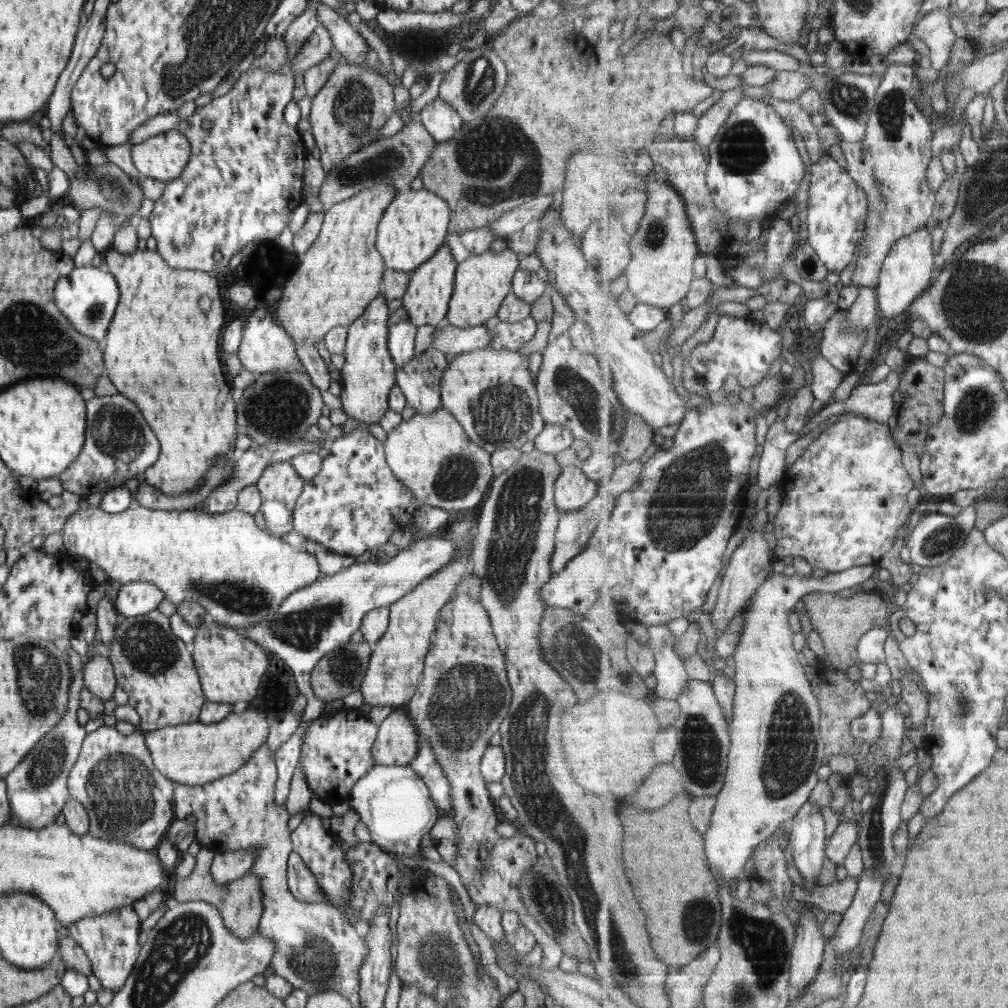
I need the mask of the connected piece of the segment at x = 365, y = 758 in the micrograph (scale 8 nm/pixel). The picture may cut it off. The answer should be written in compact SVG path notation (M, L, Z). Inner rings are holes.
M348 707L334 714L324 712L320 717L309 727L298 761L312 794L330 804L349 802L354 784L376 766L372 746L379 728L366 714Z

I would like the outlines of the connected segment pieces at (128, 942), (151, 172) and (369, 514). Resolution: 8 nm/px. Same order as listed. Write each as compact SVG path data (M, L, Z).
M132 906L120 907L102 915L89 916L73 922L68 926L69 933L74 937L90 960L92 972L102 987L117 993L130 976L140 952L140 919Z
M177 130L160 133L145 139L142 143L133 146L131 151L132 162L136 171L142 178L160 180L166 184L180 176L190 162L191 145L188 140Z
M356 428L348 436L334 438L333 442L328 445L328 455L324 456L322 460L320 472L316 474L312 480L305 481L303 491L300 493L298 500L296 501L296 506L294 507L294 531L300 533L308 540L312 540L312 542L318 542L318 544L324 546L328 552L340 553L342 556L351 556L352 558L355 558L364 552L372 550L372 548L374 550L378 548L378 546L386 544L386 542L389 541L390 536L392 536L396 530L410 528L410 526L412 526L412 517L414 517L412 514L414 514L414 511L420 506L421 502L416 499L413 492L408 487L404 486L404 484L394 476L390 467L388 467L384 454L383 442L373 435L370 435L368 431Z

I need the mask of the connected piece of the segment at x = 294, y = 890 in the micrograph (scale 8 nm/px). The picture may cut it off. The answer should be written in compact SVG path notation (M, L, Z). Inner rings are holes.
M292 852L287 864L287 885L289 891L305 903L330 903L322 888L318 886L313 873L304 865L301 856Z

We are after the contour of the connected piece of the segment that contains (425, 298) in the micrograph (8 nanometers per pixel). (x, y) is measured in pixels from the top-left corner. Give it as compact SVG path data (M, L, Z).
M444 244L430 260L410 272L410 282L401 298L403 306L410 316L409 322L414 326L437 326L445 322L449 300L453 293L457 264L448 245Z

